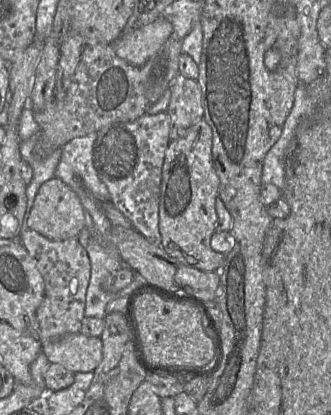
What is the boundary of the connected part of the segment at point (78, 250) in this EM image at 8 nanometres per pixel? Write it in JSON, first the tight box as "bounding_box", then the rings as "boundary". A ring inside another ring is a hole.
{"bounding_box":[19,229,91,346],"boundary":[[[31,229],[21,232],[19,241],[36,260],[37,268],[44,280],[44,298],[36,312],[41,346],[44,341],[57,341],[67,334],[80,333],[91,274],[86,248],[77,238],[54,241]]]}

